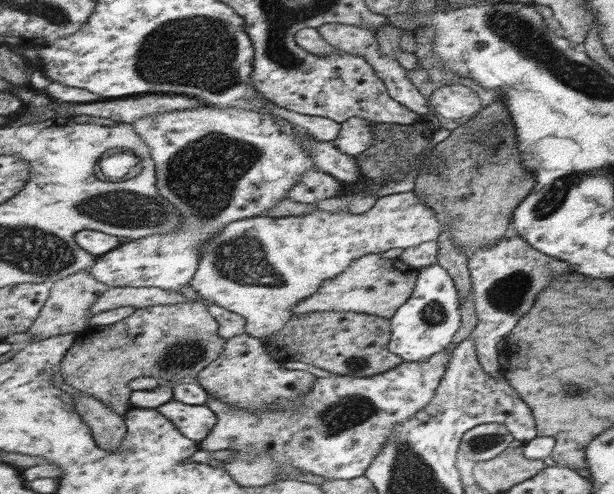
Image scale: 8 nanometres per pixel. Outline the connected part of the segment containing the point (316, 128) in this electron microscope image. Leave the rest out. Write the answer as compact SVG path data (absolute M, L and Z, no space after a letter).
M271 102L269 105L265 105L265 108L269 108L275 116L289 121L295 127L303 129L307 134L315 137L315 139L319 139L319 141L335 141L342 127L341 123L337 123L327 117L301 115L301 113L295 113Z

